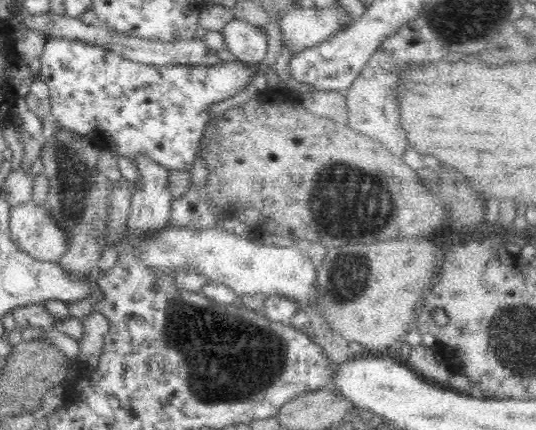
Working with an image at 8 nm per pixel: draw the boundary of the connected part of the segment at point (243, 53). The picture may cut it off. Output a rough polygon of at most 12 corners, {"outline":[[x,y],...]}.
{"outline":[[234,19],[223,40],[238,61],[264,64],[267,34]]}

